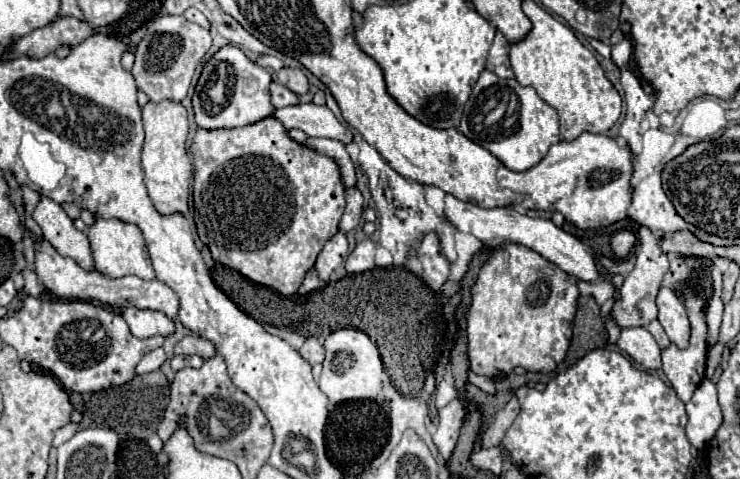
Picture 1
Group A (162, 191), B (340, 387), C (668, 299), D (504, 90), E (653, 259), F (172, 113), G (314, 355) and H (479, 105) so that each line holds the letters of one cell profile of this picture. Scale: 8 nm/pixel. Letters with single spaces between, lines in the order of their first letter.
A F
B
C
D H
E
G

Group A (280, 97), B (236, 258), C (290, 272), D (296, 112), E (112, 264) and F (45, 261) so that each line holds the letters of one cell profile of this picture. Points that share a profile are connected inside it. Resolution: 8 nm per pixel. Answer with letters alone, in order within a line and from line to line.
A
B C
D
E
F

